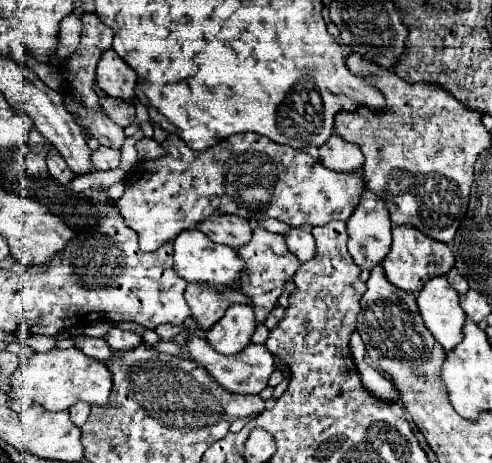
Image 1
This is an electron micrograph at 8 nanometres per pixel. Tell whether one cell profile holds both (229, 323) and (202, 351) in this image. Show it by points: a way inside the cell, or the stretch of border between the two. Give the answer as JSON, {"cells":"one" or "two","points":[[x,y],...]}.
{"cells":"two","points":[[205,337],[216,350],[225,355],[239,353],[239,351],[245,349],[252,342]]}

